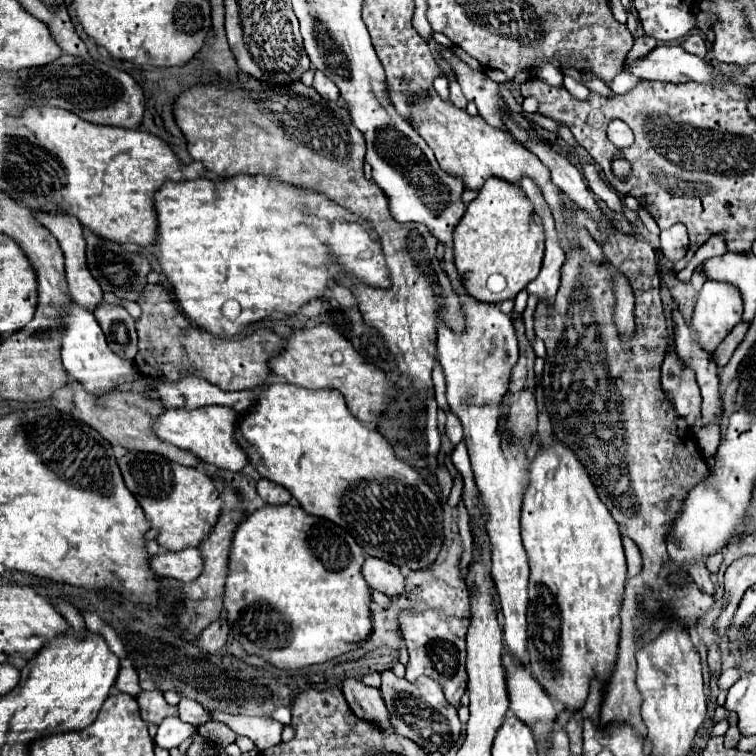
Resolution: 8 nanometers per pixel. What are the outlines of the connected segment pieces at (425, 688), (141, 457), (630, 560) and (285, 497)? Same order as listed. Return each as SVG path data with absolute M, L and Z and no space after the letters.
M383 671L381 679L383 683L379 691L385 705L389 707L393 731L425 749L439 749L441 753L447 753L461 733L461 723L457 717L457 709L445 701L441 685L429 677L419 677L415 683L411 683L405 677L393 675L391 671Z
M127 453L117 463L127 489L143 507L151 529L159 531L159 535L155 537L159 547L167 551L197 547L217 523L217 517L221 513L221 497L215 481L209 475L201 473L195 467L185 467L151 453L137 453L137 467L135 453Z
M623 539L623 547L625 547L625 557L627 557L627 571L629 571L629 577L633 577L641 569L641 553L631 539Z
M259 479L259 483L257 483L257 493L259 493L259 495L263 497L263 501L267 501L269 505L285 505L285 503L291 501L291 493L289 493L285 487L281 487L281 485L277 485L277 483L269 481L269 479Z

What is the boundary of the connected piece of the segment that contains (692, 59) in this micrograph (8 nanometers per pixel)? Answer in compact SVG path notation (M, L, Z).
M659 45L647 57L635 61L629 69L639 79L647 81L669 81L669 83L715 83L717 67L705 59L681 49L681 45Z

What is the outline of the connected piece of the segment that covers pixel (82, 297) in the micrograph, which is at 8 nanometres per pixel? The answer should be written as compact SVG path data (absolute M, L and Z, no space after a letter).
M37 213L35 217L39 219L41 225L45 225L53 233L53 237L59 241L59 245L63 249L63 255L65 255L65 277L67 277L67 287L69 287L69 293L71 293L73 301L77 301L85 309L95 309L103 301L103 291L101 291L99 283L93 279L93 275L87 269L87 263L85 263L85 239L83 239L81 225L71 215L61 215L61 213L53 213L53 215Z

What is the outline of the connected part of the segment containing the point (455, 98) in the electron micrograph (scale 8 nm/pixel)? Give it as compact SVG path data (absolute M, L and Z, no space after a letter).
M451 81L449 89L451 89L451 103L457 105L457 107L461 107L461 109L465 109L467 107L467 99L465 99L465 95L461 91L461 85L457 81Z

